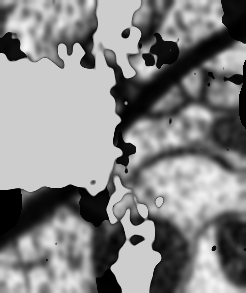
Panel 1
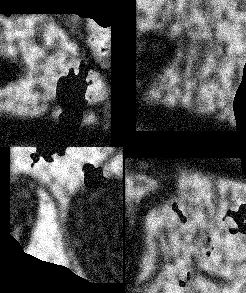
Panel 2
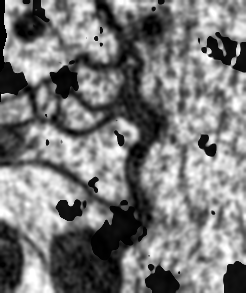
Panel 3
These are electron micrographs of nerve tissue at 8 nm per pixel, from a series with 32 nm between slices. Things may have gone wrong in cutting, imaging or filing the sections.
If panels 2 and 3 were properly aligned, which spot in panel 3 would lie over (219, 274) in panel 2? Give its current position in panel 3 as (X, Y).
(214, 281)

